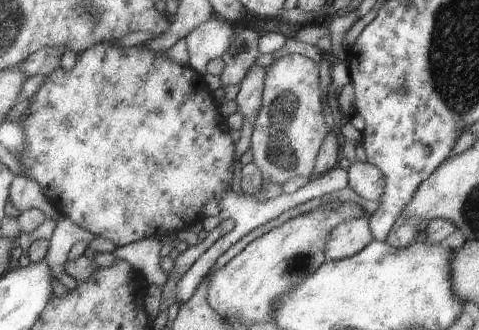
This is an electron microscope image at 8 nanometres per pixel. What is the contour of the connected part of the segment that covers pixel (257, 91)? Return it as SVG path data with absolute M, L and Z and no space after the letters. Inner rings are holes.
M253 65L240 84L237 95L240 120L255 125L255 119L262 107L263 83L265 83L265 68Z

